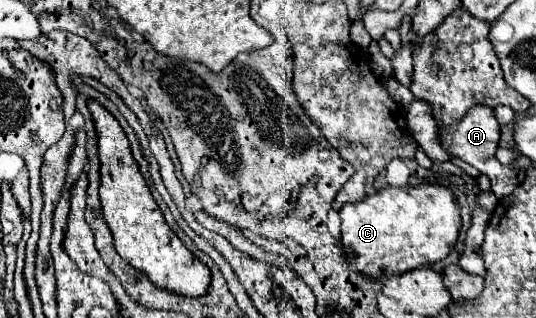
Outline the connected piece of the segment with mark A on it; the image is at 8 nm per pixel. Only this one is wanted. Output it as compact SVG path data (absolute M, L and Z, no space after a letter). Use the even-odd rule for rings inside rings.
M479 104L471 106L469 112L457 124L439 126L439 142L441 142L441 146L443 146L443 150L447 154L461 158L463 162L475 166L481 174L485 174L491 180L491 190L493 190L493 194L497 198L513 194L513 190L519 186L517 174L509 166L503 166L495 158L497 144L499 144L499 122L497 122L497 118L493 114L493 108L479 106Z

